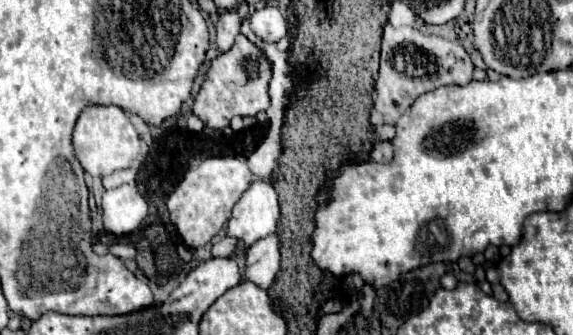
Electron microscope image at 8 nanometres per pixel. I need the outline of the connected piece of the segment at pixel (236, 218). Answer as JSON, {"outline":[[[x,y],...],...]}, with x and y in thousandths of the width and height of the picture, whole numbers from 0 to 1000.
{"outline":[[[443,540],[405,624],[394,701],[440,737],[450,713],[482,690],[485,582],[468,540]]]}

